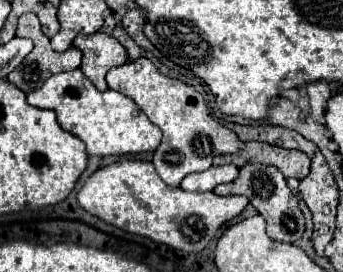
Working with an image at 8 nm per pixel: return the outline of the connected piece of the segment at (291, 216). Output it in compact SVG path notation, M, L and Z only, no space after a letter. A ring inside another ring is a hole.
M245 164L239 170L237 180L233 180L231 184L219 184L213 192L219 194L219 196L233 196L233 194L247 196L249 202L255 206L255 210L265 218L269 238L273 238L277 242L291 242L291 244L295 244L305 232L305 220L303 220L303 212L299 208L299 202L291 194L285 176L275 166Z

